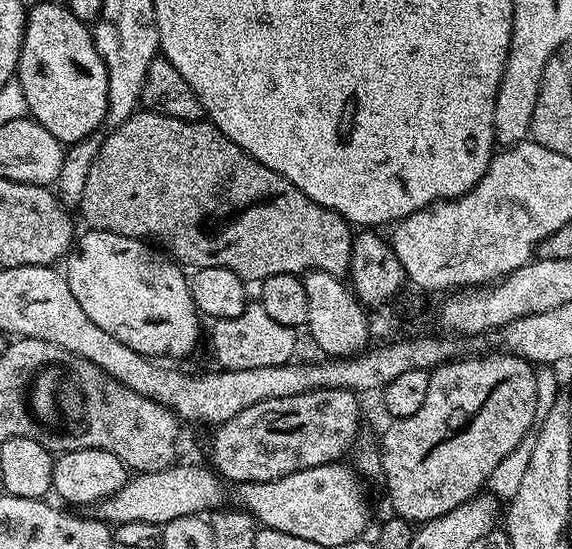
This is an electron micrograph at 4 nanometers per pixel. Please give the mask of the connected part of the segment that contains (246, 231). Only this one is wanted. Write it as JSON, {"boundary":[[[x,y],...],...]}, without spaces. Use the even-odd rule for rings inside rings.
{"boundary":[[[137,110],[130,116],[126,122],[110,129],[111,133],[106,137],[102,137],[99,153],[97,158],[93,158],[93,167],[89,169],[89,178],[85,178],[85,194],[81,194],[79,203],[77,205],[78,211],[83,211],[83,220],[87,223],[88,229],[97,232],[112,232],[113,234],[121,234],[125,238],[133,238],[134,240],[141,240],[150,242],[152,245],[158,246],[166,255],[174,258],[180,265],[188,266],[192,269],[197,268],[212,268],[213,266],[221,266],[225,270],[233,270],[233,274],[237,274],[245,282],[262,282],[265,278],[269,278],[273,274],[306,274],[308,272],[325,271],[333,276],[340,278],[348,275],[351,267],[351,242],[353,239],[352,225],[348,224],[342,216],[337,215],[333,210],[329,210],[325,206],[321,206],[317,202],[313,202],[301,190],[297,190],[297,186],[293,186],[293,182],[289,182],[289,178],[285,178],[281,174],[277,174],[273,170],[269,170],[269,166],[265,166],[261,162],[257,162],[257,158],[253,158],[245,150],[241,150],[241,146],[237,146],[237,142],[233,142],[220,128],[216,128],[214,124],[208,122],[206,119],[201,120],[178,120],[172,116],[163,116],[160,112],[152,112],[150,110]]]}

